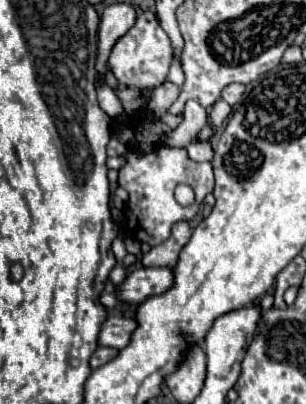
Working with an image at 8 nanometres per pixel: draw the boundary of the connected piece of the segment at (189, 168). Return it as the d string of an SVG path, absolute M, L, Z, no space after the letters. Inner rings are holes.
M111 137L109 145L107 145L107 155L109 157L115 157L115 155L125 155L127 157L127 165L119 171L119 185L129 191L129 203L127 205L137 215L139 227L149 233L147 243L151 247L163 243L169 237L173 223L193 219L197 215L199 205L205 199L205 195L213 191L213 167L211 167L211 163L191 161L187 157L185 149L171 149L171 147L163 145L163 147L155 149L153 153L137 155L135 151L131 151L123 143L119 143L115 137ZM179 183L185 183L185 185L193 187L193 191L195 191L195 203L193 205L183 207L175 201L173 191Z

